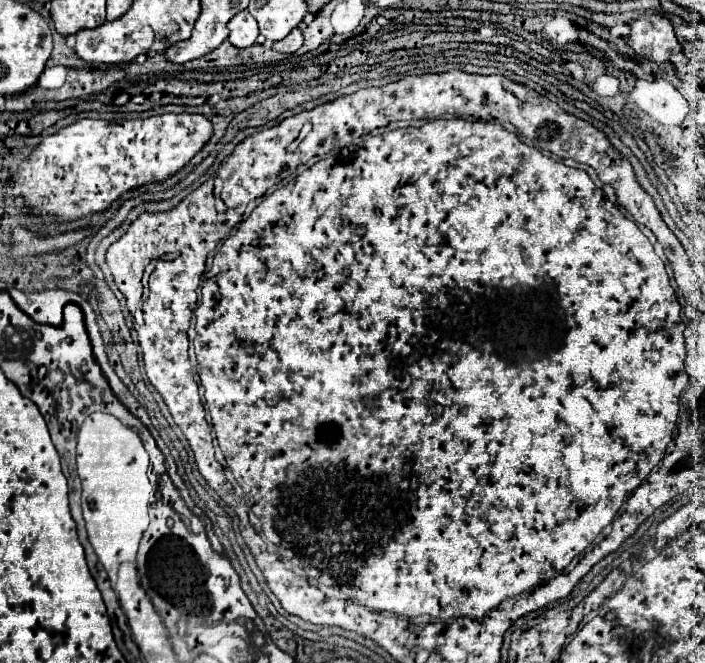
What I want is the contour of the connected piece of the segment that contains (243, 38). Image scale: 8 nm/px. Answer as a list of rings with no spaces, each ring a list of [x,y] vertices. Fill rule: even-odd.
[[[242,10],[240,14],[236,14],[226,24],[226,28],[230,30],[228,42],[236,48],[248,48],[258,38],[258,24],[256,24],[256,20],[252,18],[252,14],[248,10]]]

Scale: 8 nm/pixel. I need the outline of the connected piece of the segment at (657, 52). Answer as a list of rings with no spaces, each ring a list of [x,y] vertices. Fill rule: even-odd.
[[[642,14],[630,22],[626,44],[650,62],[668,62],[670,56],[682,52],[672,22],[660,14]]]

